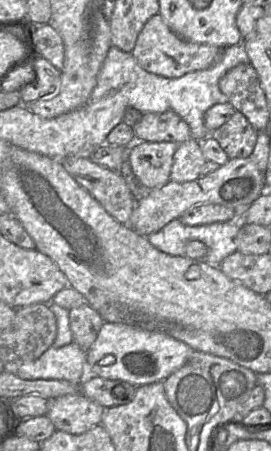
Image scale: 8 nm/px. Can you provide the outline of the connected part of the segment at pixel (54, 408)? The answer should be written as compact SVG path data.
M81 393L49 400L49 408L45 415L52 421L56 430L81 434L101 424L105 407Z

